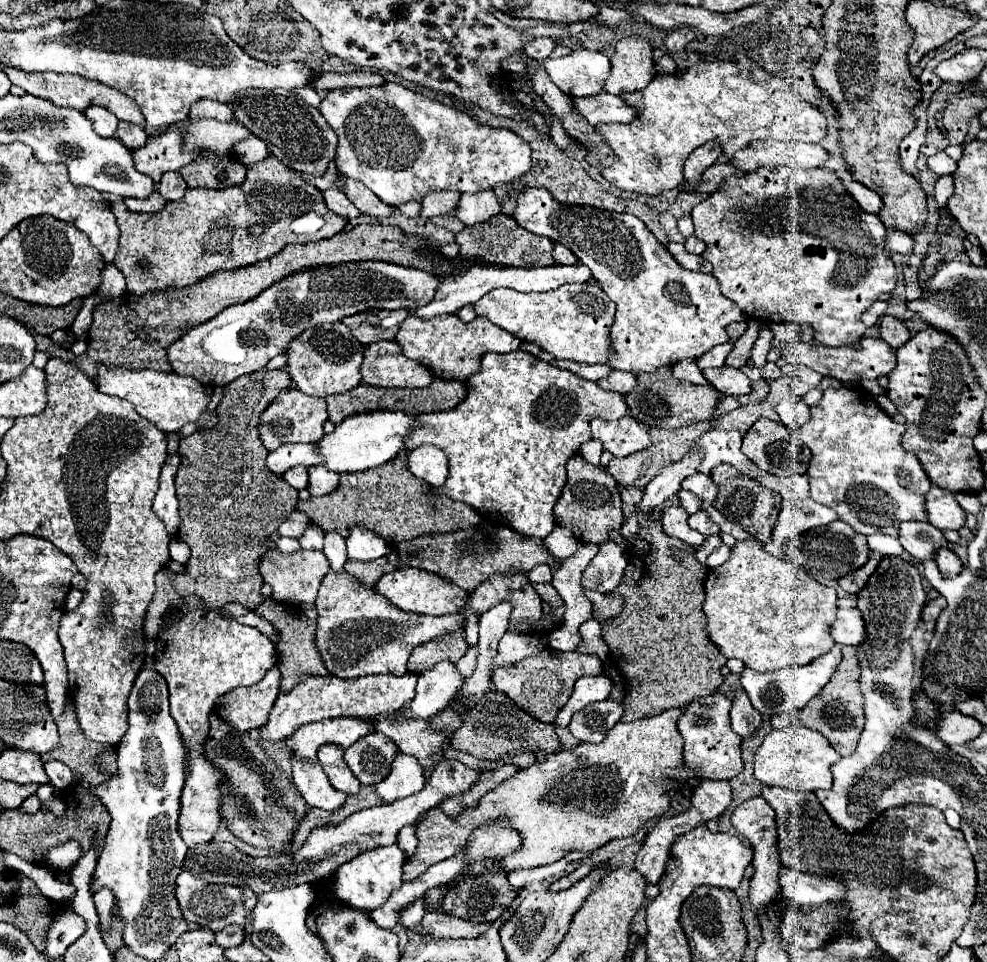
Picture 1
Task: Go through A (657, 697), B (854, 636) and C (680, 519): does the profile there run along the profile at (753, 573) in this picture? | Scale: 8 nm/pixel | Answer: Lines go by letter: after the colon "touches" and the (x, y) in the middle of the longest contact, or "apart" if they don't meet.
A: touches (705, 619)
B: touches (829, 628)
C: apart

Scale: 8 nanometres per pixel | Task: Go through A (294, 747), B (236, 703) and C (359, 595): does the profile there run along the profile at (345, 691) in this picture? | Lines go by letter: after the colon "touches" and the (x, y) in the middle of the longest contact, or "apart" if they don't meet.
A: touches (334, 717)
B: touches (270, 710)
C: touches (367, 675)

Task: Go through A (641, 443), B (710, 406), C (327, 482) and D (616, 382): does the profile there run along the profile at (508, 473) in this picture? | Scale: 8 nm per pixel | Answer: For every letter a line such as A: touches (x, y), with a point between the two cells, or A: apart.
A: touches (602, 418)
B: touches (627, 405)
C: apart
D: touches (609, 390)

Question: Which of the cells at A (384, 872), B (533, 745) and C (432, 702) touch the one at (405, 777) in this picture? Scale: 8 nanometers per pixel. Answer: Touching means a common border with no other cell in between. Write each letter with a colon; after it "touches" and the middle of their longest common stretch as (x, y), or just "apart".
A: apart
B: apart
C: apart

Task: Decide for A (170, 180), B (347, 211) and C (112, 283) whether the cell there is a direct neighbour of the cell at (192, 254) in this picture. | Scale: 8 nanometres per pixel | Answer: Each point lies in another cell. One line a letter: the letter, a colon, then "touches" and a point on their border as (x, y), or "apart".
A: touches (180, 198)
B: touches (332, 210)
C: touches (122, 273)

